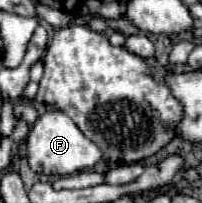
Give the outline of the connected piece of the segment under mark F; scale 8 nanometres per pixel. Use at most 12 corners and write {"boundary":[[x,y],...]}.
{"boundary":[[63,111],[37,117],[27,135],[29,167],[71,175],[101,161]]}

